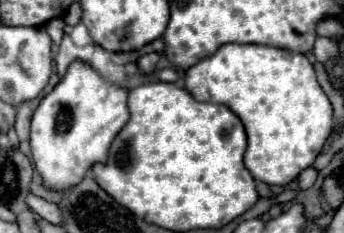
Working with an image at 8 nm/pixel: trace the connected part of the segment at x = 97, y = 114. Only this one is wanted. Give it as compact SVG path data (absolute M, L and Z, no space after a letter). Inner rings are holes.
M82 60L72 62L66 76L42 98L34 112L30 146L34 166L40 172L44 186L58 192L66 190L72 182L80 182L92 164L104 162L114 136L130 118L126 96L126 88L100 78L90 64Z

